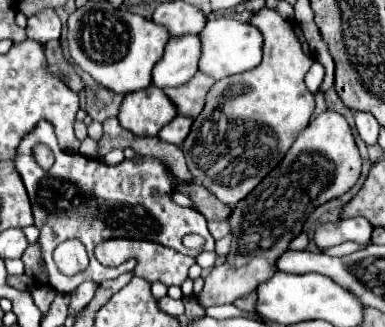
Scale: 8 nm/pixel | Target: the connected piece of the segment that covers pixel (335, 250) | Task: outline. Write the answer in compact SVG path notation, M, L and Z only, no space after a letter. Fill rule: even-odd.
M345 242L338 246L328 248L324 250L323 252L325 254L328 254L329 256L342 257L342 256L351 254L352 252L358 251L364 247L365 247L364 245L359 245L355 242Z

